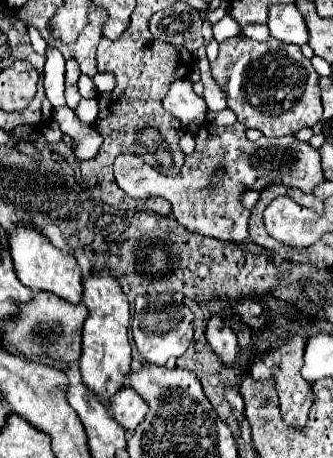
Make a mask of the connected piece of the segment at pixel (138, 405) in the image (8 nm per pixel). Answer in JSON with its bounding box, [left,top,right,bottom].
[110,387,148,431]

